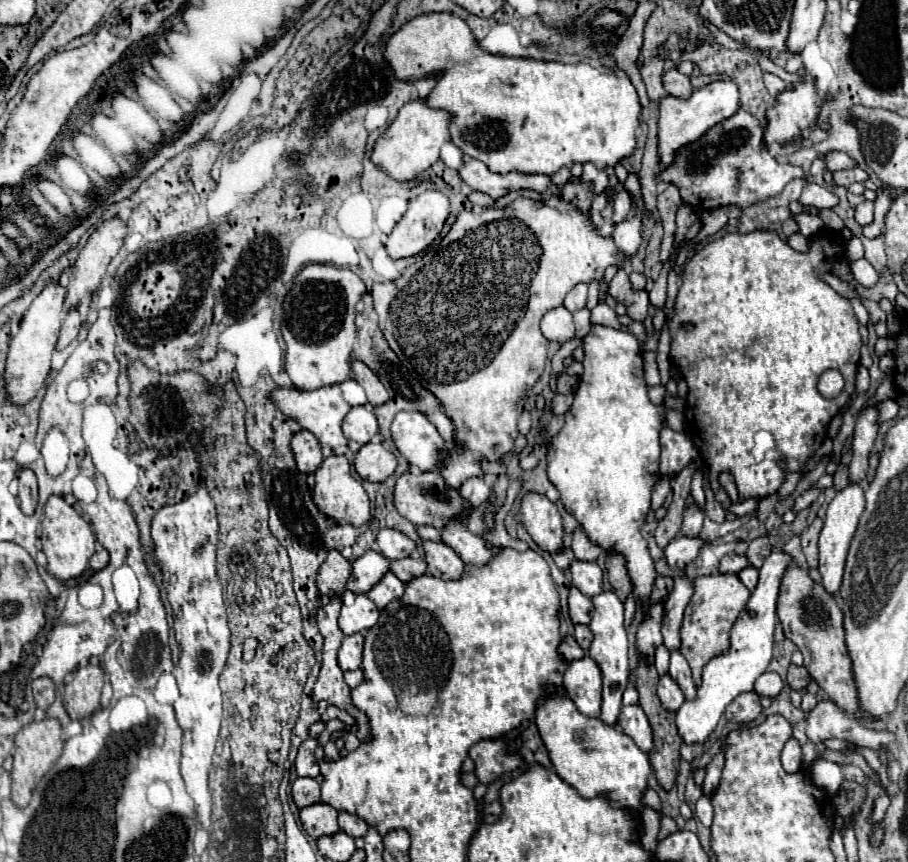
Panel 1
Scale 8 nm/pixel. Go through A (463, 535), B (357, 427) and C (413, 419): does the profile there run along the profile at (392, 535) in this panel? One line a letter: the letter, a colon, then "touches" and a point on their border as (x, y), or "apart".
A: apart
B: apart
C: apart

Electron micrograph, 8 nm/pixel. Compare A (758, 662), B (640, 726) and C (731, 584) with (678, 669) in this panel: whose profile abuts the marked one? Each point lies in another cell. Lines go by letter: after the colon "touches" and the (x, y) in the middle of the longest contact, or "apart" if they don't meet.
A: touches (695, 695)
B: apart
C: touches (689, 666)

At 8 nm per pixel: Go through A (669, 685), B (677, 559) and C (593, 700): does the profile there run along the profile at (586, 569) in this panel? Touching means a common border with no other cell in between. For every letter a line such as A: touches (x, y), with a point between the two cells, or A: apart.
A: apart
B: apart
C: apart

